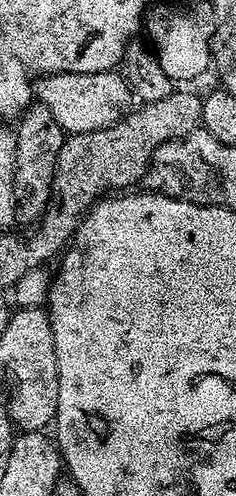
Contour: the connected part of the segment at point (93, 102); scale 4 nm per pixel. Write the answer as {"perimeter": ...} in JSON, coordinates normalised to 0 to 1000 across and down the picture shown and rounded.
{"perimeter":[[[487,139],[322,151],[271,143],[237,151],[165,151],[140,167],[140,192],[191,212],[191,220],[208,220],[208,228],[225,228],[225,244],[258,252],[267,266],[309,272],[479,252],[542,230],[564,202],[564,185],[534,157]]]}

